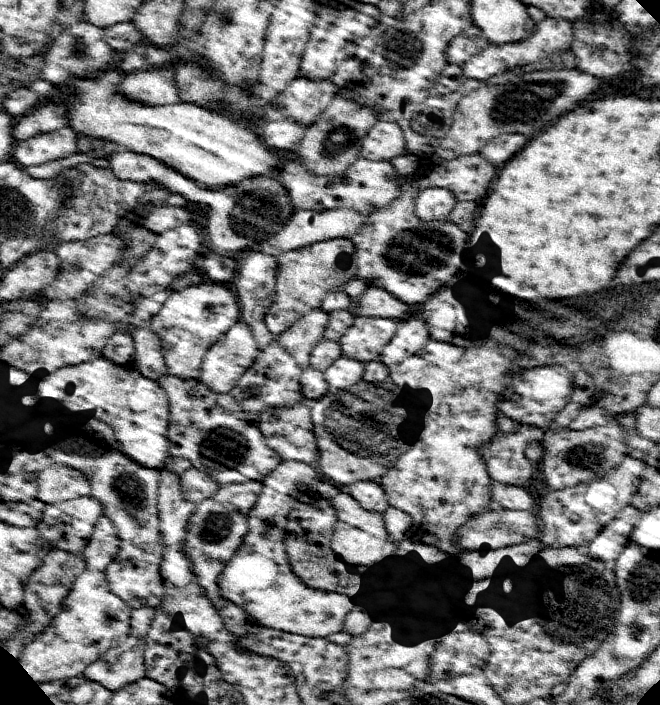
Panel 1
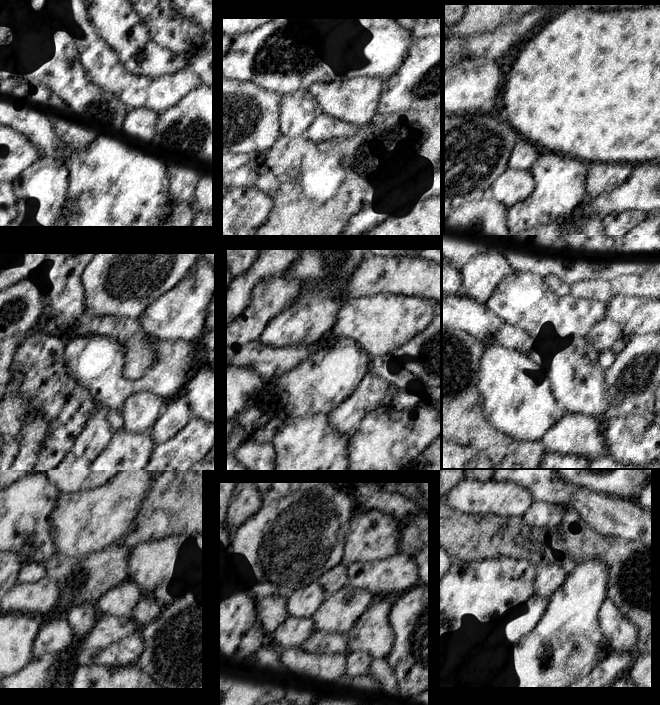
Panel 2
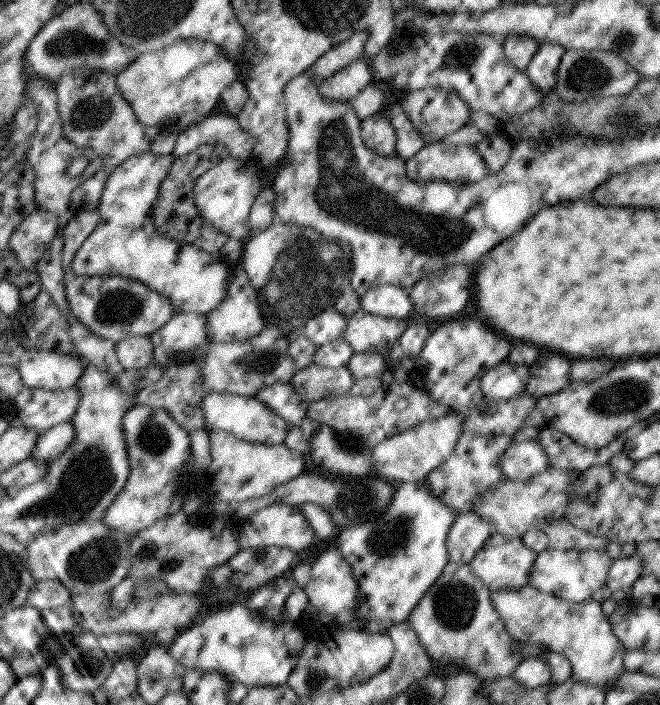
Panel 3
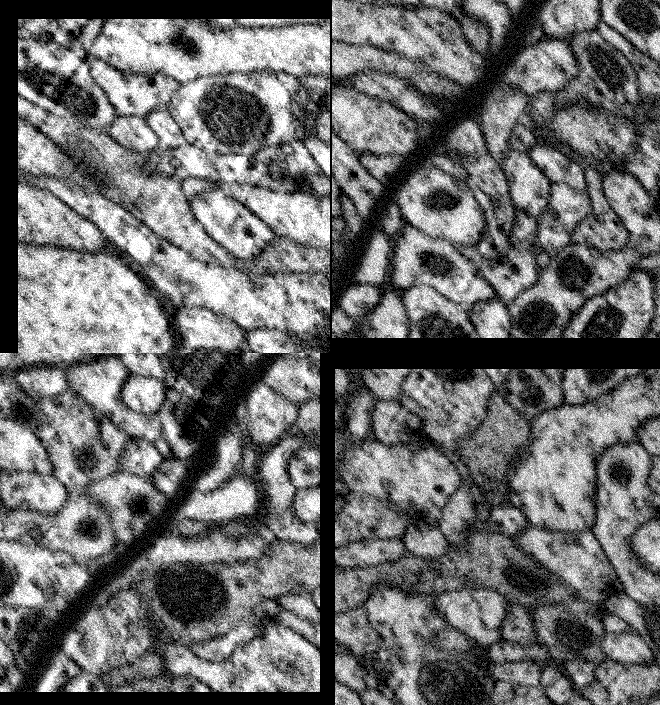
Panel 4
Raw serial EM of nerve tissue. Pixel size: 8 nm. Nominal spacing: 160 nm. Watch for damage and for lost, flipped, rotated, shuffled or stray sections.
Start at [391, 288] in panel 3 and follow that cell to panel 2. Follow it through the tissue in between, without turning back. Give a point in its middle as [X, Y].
[400, 573]

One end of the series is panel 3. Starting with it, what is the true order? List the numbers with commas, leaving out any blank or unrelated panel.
3, 1, 2, 4

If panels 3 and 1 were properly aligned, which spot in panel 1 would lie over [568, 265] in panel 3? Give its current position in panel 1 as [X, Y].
[560, 248]

